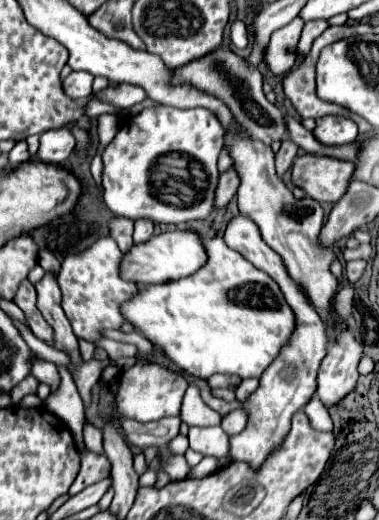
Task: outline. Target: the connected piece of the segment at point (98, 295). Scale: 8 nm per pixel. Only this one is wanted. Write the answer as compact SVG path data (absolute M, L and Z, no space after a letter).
M100 237L86 251L66 257L58 275L58 287L62 293L62 309L76 333L76 337L96 341L102 329L120 329L124 317L120 305L130 299L138 289L132 281L124 281L118 275L122 251L110 237Z

